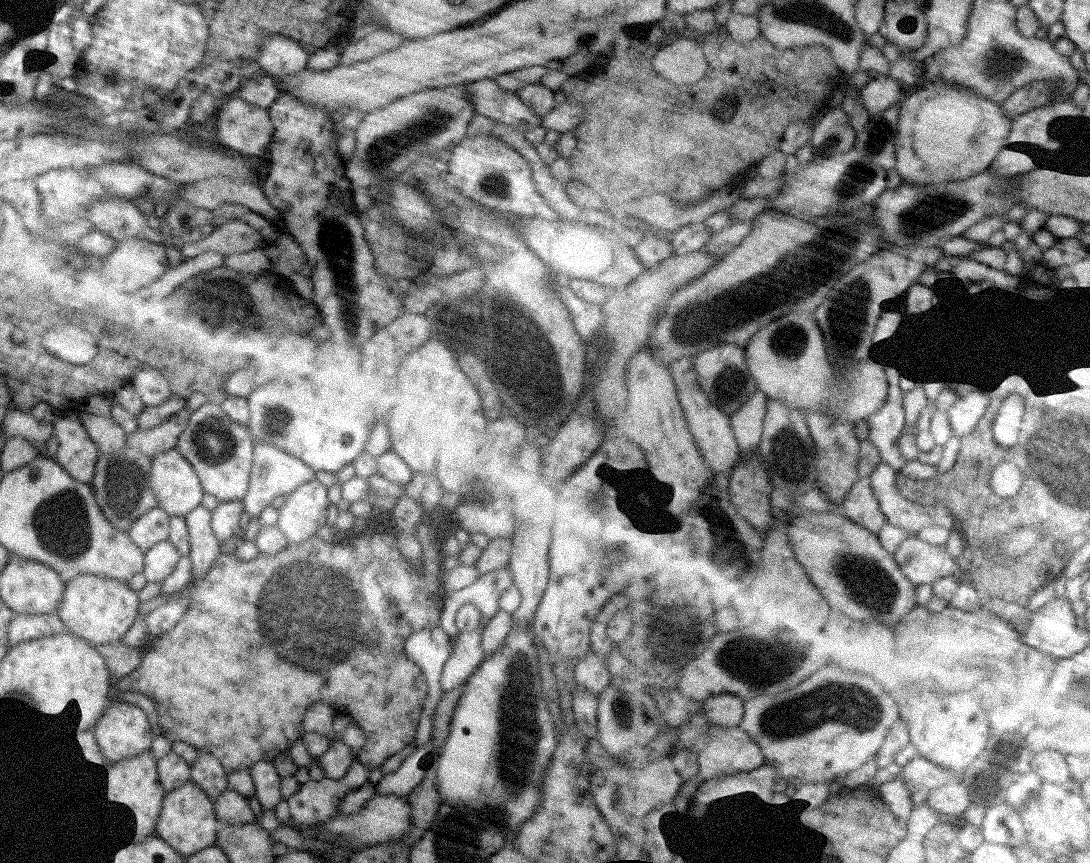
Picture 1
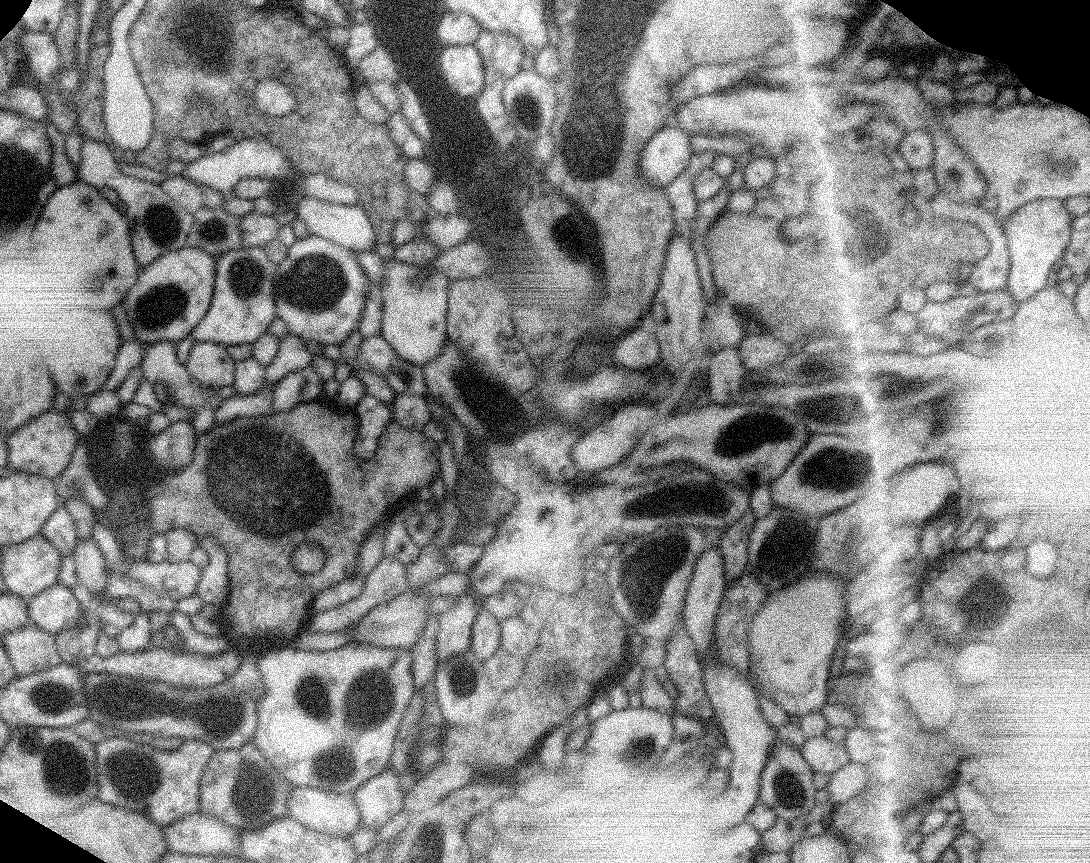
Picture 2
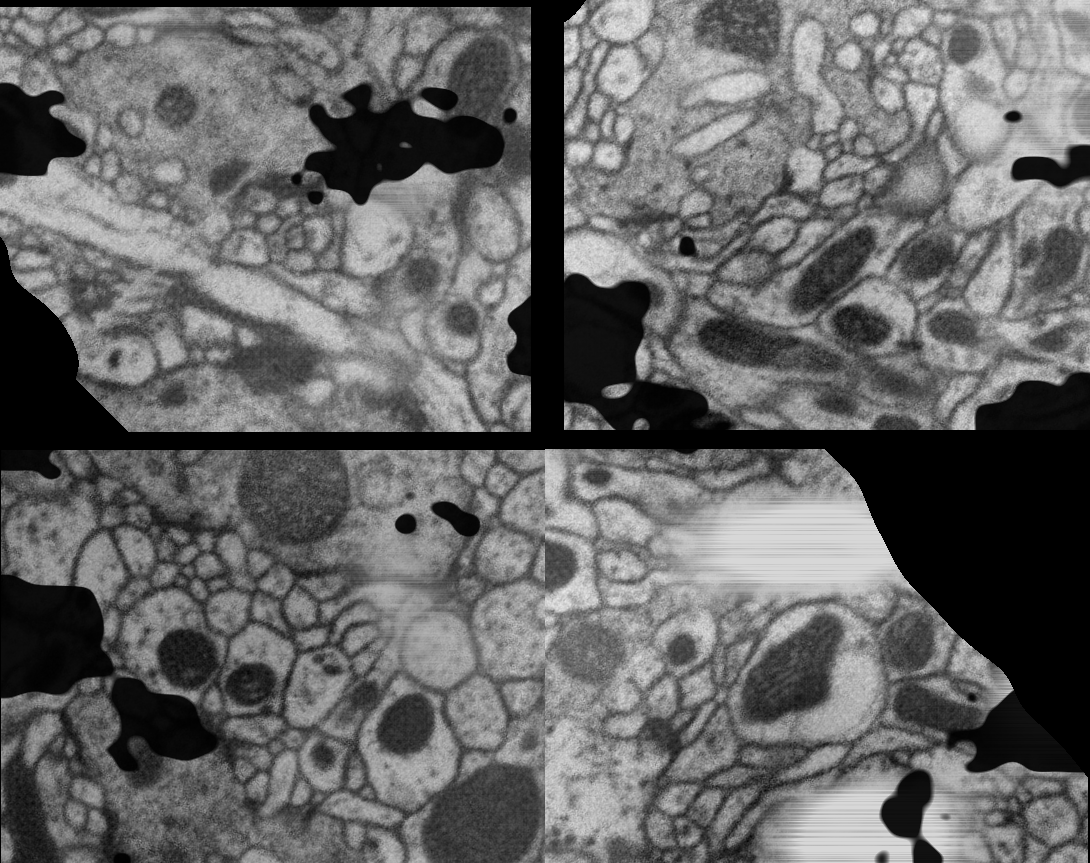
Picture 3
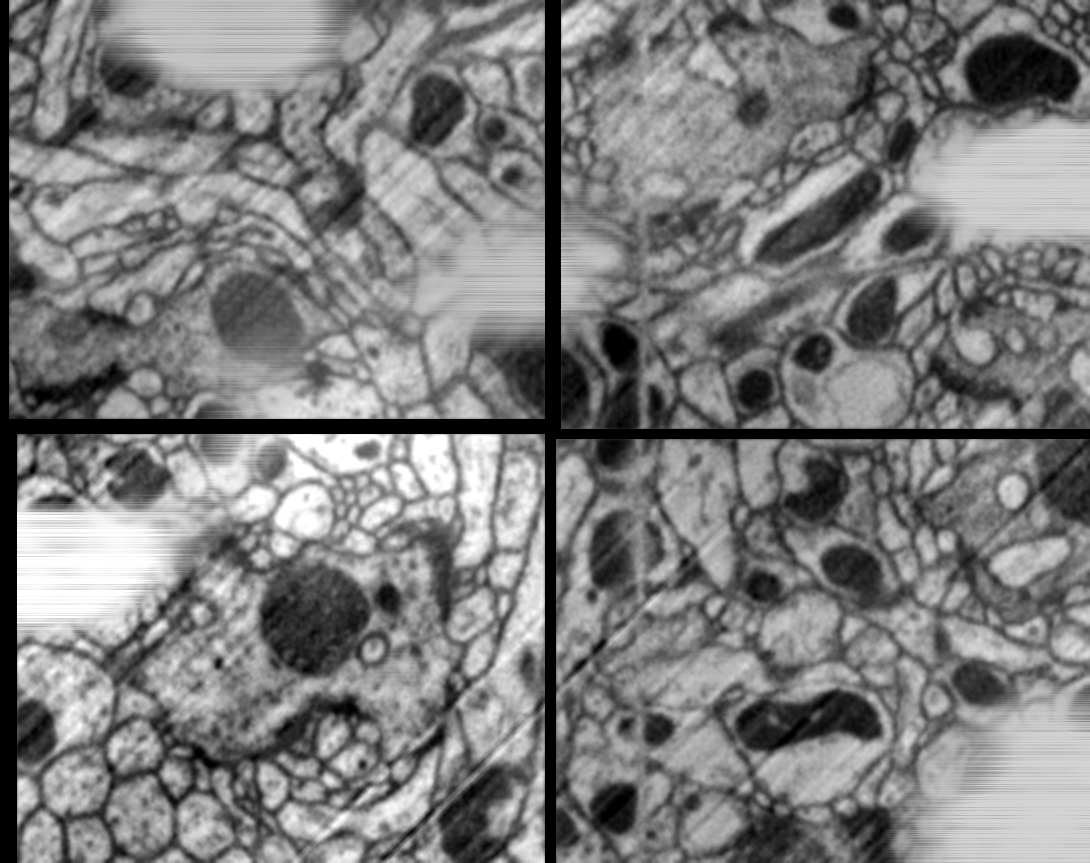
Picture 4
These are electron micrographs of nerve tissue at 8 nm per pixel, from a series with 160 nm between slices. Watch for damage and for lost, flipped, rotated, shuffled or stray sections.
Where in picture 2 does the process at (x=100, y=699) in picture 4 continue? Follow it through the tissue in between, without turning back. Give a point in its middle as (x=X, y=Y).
(x=4, y=384)

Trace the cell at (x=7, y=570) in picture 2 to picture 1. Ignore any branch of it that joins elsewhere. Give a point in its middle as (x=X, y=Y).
(x=188, y=823)

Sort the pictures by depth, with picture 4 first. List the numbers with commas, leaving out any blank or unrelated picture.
4, 1, 3, 2

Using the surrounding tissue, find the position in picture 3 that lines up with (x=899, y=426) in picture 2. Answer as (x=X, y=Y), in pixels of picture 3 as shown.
(x=764, y=337)

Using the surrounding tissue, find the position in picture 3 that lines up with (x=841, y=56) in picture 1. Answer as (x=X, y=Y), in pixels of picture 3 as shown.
(x=52, y=57)

